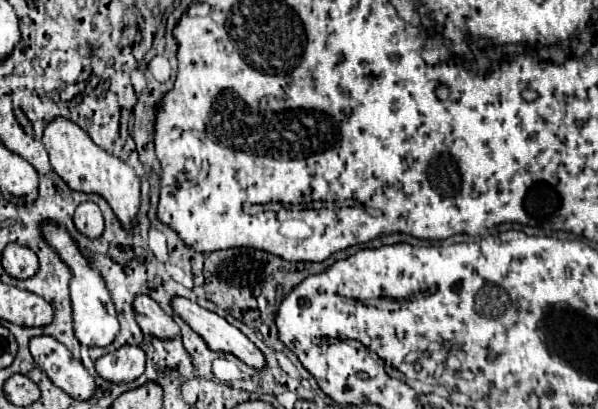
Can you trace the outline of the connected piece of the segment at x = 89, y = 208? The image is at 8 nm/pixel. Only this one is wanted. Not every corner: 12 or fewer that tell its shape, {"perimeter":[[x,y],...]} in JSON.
{"perimeter":[[93,202],[79,204],[75,228],[87,238],[103,234],[103,216]]}

